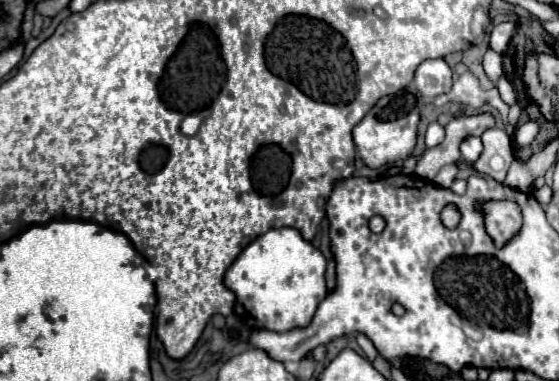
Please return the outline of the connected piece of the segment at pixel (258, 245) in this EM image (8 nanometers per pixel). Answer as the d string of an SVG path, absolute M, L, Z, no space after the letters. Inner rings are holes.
M294 227L270 229L254 239L230 265L224 275L224 285L236 295L236 303L244 307L238 311L250 329L290 331L306 327L312 319L312 307L326 297L324 283L326 259L306 241Z

